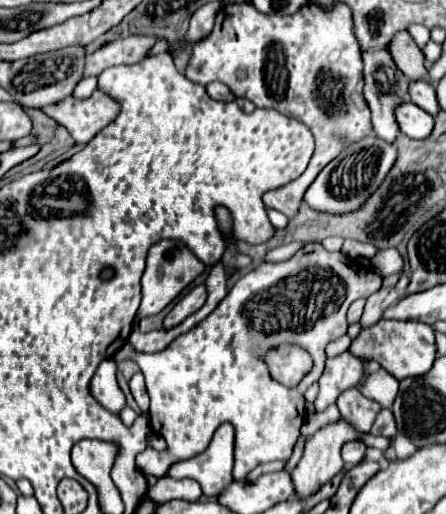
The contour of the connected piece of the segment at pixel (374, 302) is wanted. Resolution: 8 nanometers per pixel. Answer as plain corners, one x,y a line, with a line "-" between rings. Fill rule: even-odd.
381,288
379,292
375,292
373,296
367,298
365,304
365,312
361,316
361,326
369,328
371,324
377,324
379,318
383,318
383,312
395,304
395,300
399,300
399,292
395,288

